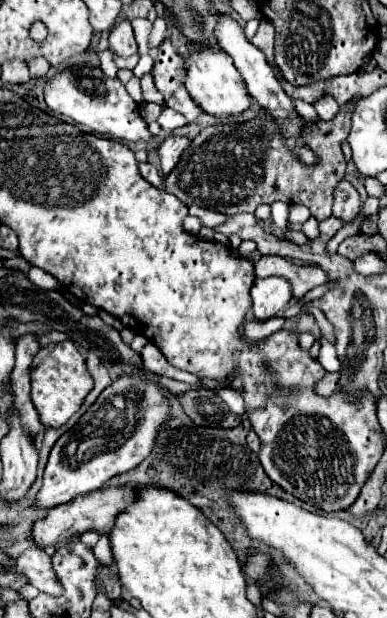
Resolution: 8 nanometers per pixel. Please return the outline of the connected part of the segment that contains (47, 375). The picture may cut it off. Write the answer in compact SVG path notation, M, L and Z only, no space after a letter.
M70 340L58 342L56 346L42 348L34 362L40 362L32 370L32 402L40 414L40 422L48 428L60 428L76 414L84 402L84 398L94 388L94 380L86 368L86 358L78 352L76 344Z

